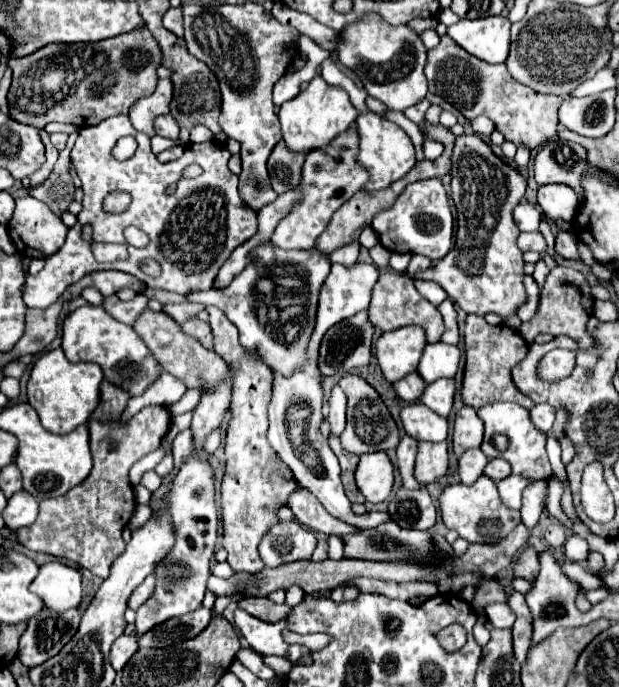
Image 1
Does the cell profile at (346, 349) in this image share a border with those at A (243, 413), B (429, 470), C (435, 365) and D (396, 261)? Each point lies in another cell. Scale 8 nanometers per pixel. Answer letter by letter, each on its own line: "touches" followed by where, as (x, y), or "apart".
A: apart
B: apart
C: apart
D: apart

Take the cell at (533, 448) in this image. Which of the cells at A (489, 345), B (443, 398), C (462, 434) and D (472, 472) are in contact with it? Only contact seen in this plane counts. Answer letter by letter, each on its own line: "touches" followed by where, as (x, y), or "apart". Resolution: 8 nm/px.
A: touches (505, 401)
B: apart
C: touches (483, 426)
D: touches (484, 453)

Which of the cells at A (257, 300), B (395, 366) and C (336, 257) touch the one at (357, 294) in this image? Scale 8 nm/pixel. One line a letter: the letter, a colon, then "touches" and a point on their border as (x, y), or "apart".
A: touches (317, 306)
B: apart
C: touches (343, 265)

